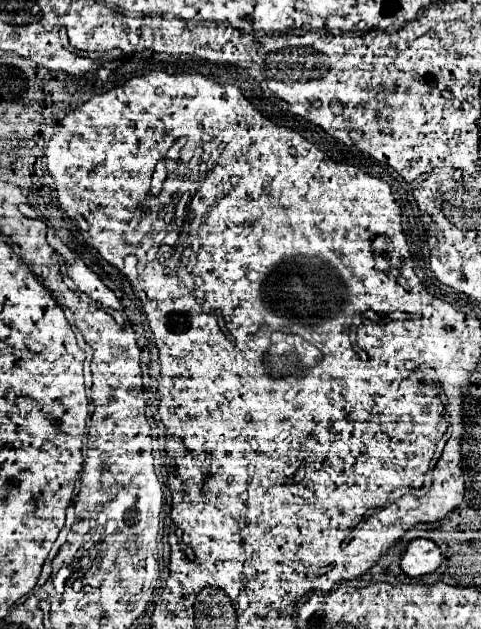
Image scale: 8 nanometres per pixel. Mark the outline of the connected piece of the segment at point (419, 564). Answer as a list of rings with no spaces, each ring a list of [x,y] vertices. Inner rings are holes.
[[[415,538],[405,548],[401,568],[407,576],[423,576],[431,574],[441,564],[441,560],[443,560],[441,550],[433,540]]]

